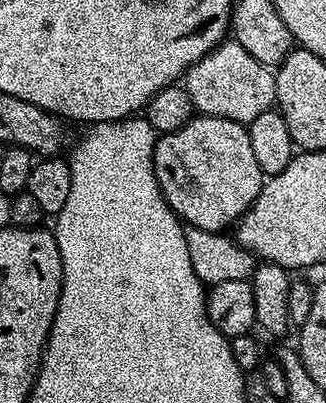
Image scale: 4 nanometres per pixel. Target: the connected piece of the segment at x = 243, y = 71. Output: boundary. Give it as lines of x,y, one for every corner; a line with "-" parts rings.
226,40
186,72
184,86
201,115
249,124
275,105
274,72
248,54
235,40

